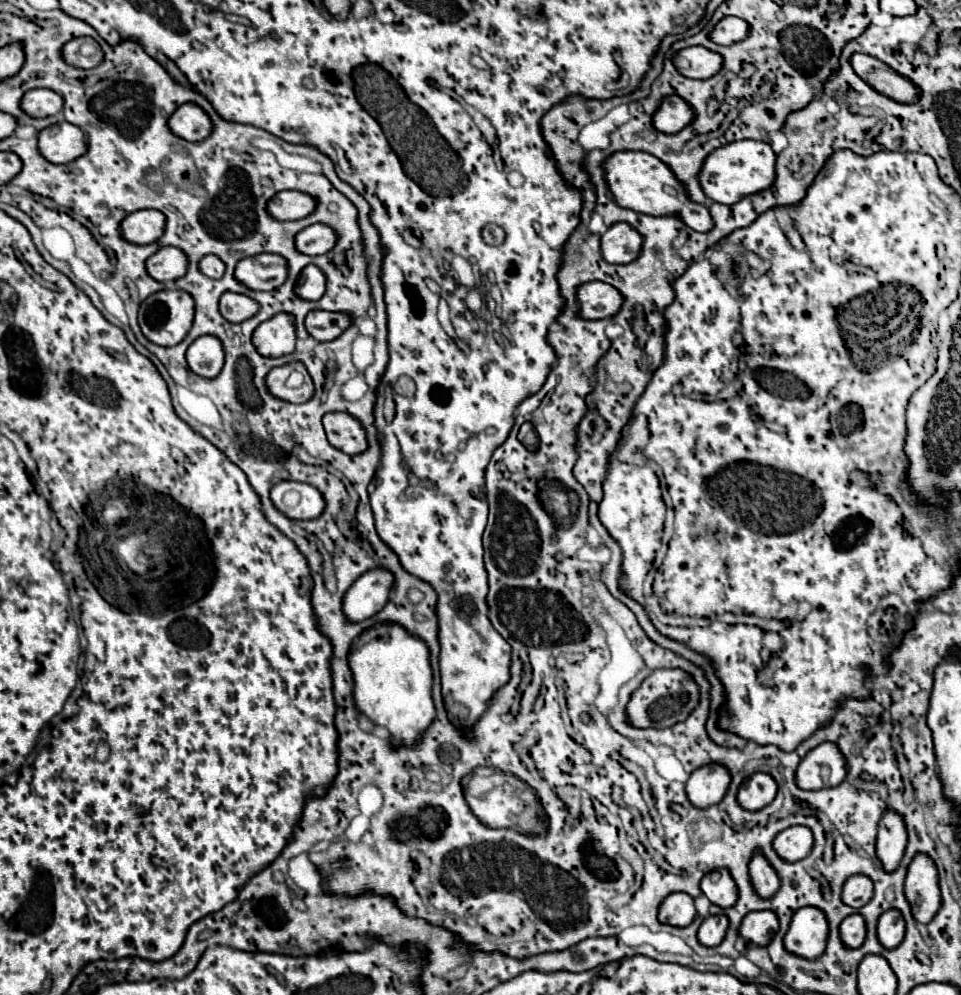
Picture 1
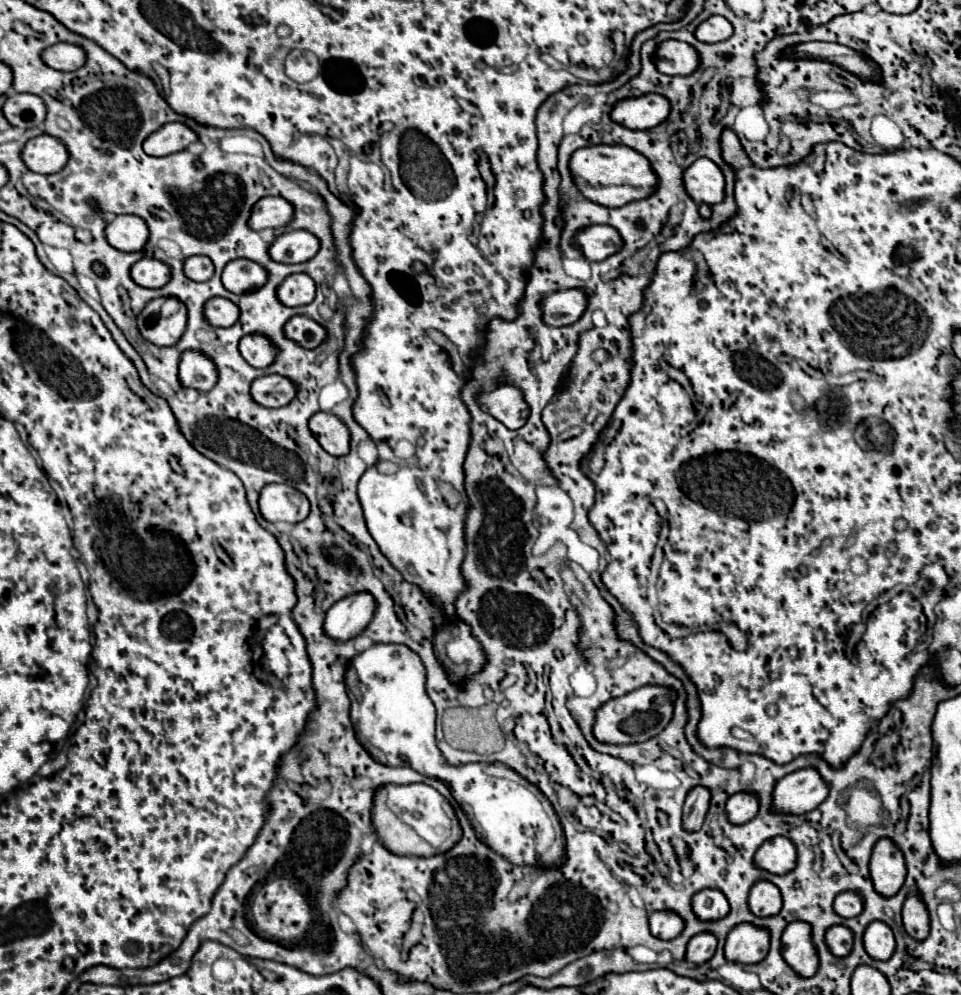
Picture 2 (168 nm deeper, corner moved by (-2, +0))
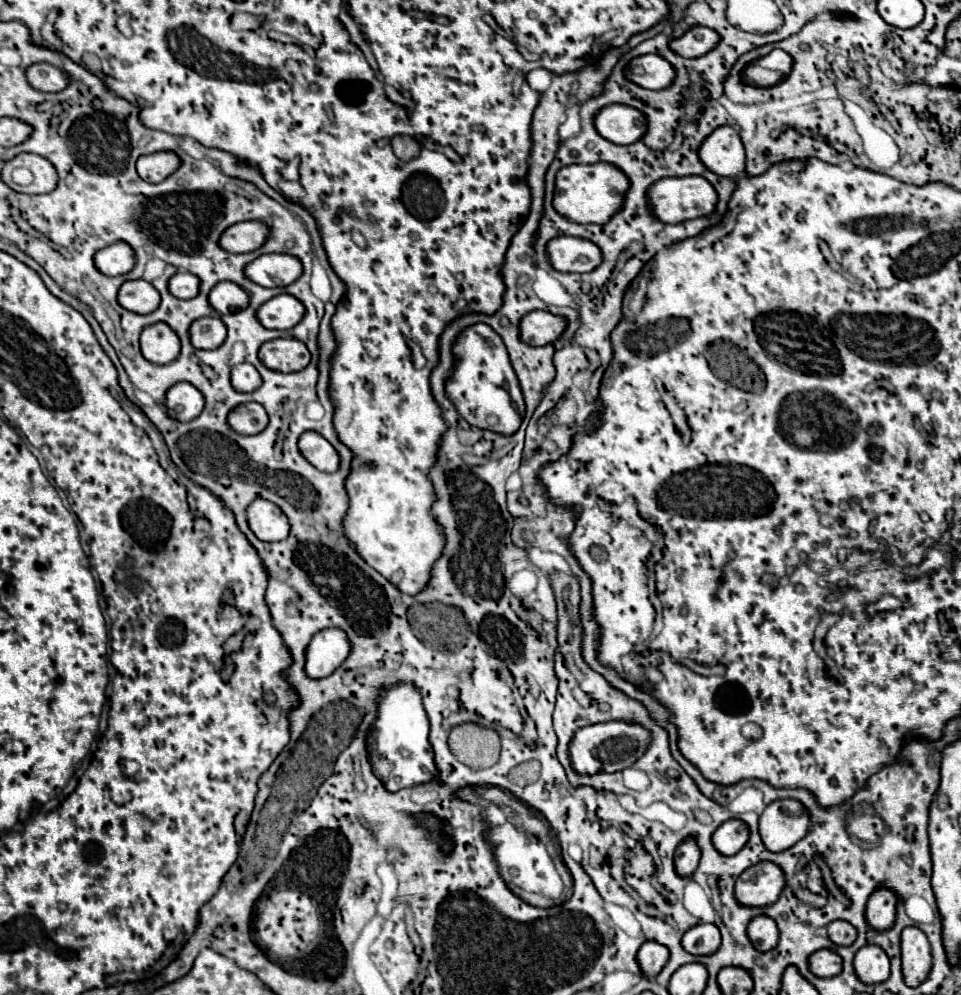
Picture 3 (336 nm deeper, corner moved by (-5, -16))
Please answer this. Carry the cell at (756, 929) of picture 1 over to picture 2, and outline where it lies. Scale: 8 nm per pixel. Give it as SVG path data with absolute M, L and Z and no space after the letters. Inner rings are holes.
M752 924L736 926L724 946L724 958L736 964L758 964L766 958L770 946L770 936L764 928Z

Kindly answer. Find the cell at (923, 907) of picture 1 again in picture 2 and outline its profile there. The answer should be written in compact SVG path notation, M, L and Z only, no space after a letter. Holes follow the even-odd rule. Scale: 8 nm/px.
M918 892L908 894L902 908L902 924L904 924L906 934L914 940L924 940L930 932L928 910L926 910L926 904L920 900Z

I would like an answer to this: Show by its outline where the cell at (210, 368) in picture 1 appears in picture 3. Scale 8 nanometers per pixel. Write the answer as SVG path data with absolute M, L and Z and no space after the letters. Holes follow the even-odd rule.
M177 382L167 392L167 414L177 420L193 420L205 408L205 396L189 382Z

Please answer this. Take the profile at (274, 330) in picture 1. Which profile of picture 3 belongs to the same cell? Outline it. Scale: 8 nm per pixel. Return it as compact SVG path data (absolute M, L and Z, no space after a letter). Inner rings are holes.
M241 362L231 370L231 384L233 388L239 388L239 392L253 392L263 384L263 380L253 364Z

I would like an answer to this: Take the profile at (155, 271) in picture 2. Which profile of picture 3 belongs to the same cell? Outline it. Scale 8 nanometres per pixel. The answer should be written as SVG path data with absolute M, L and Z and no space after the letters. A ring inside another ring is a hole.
M127 280L119 290L119 304L131 312L149 314L159 308L161 296L147 280Z

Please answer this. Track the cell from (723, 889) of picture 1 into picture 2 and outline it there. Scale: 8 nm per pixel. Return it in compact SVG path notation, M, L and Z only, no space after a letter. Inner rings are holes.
M702 890L698 894L694 894L692 898L692 912L696 912L698 920L720 920L730 912L728 900L724 898L722 892L718 890Z

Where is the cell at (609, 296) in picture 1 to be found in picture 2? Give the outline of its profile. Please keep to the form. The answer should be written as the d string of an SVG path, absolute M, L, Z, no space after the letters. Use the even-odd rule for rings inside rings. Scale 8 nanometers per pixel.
M560 290L544 296L540 300L540 310L544 316L544 324L548 326L568 326L574 324L584 308L586 308L586 294L584 290Z

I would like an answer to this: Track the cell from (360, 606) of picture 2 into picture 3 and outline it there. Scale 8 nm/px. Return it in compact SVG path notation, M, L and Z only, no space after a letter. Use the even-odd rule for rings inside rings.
M327 628L317 632L307 648L307 674L323 678L335 672L351 652L351 642L341 628Z

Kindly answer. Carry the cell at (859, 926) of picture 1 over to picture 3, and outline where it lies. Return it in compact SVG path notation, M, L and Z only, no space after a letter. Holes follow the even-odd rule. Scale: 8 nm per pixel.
M819 950L811 956L811 972L815 972L821 978L837 976L843 970L843 958L833 950Z

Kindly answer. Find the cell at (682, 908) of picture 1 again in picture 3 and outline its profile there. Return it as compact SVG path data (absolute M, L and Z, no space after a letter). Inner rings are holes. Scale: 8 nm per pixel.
M647 940L639 948L637 960L639 960L645 976L655 976L667 964L667 960L669 960L669 948L663 946L663 944L659 944L659 942L655 942L655 940Z

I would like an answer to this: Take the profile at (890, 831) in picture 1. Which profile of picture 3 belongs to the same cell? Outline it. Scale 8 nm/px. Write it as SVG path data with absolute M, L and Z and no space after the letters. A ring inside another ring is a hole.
M877 888L867 902L867 922L875 930L887 930L895 922L895 912L897 912L899 896L891 888Z

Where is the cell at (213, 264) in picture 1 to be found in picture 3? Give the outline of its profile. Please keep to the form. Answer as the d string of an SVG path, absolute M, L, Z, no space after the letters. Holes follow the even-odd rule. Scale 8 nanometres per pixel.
M177 272L169 280L169 292L175 298L195 298L199 294L201 280L191 272Z

